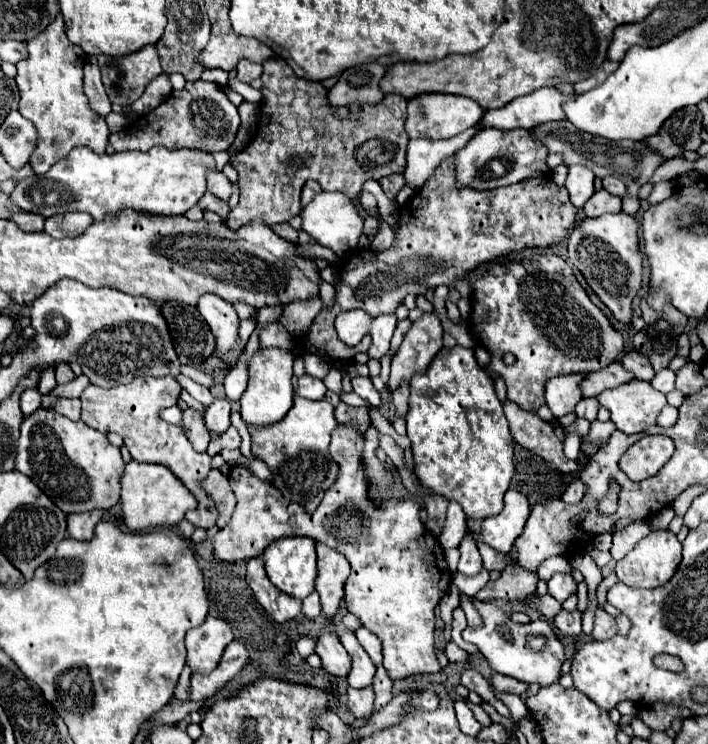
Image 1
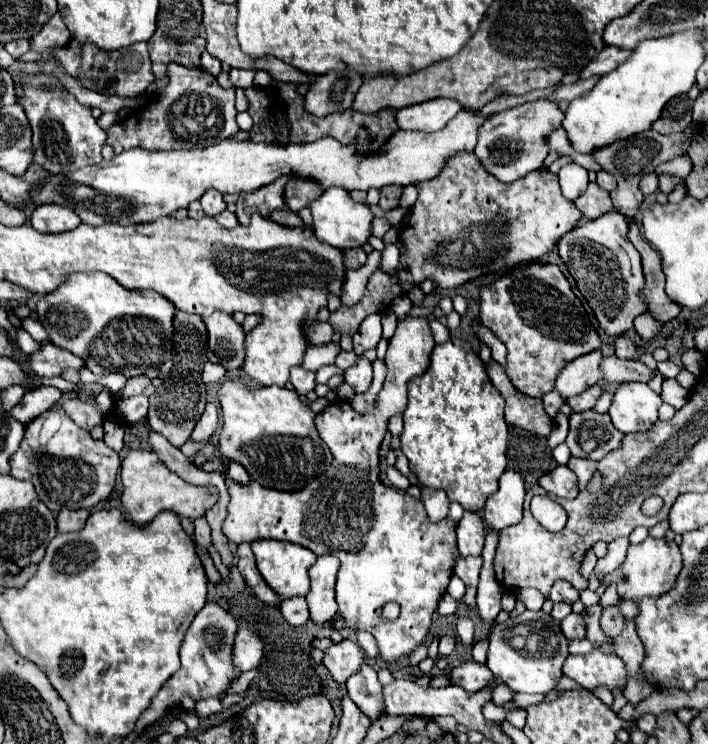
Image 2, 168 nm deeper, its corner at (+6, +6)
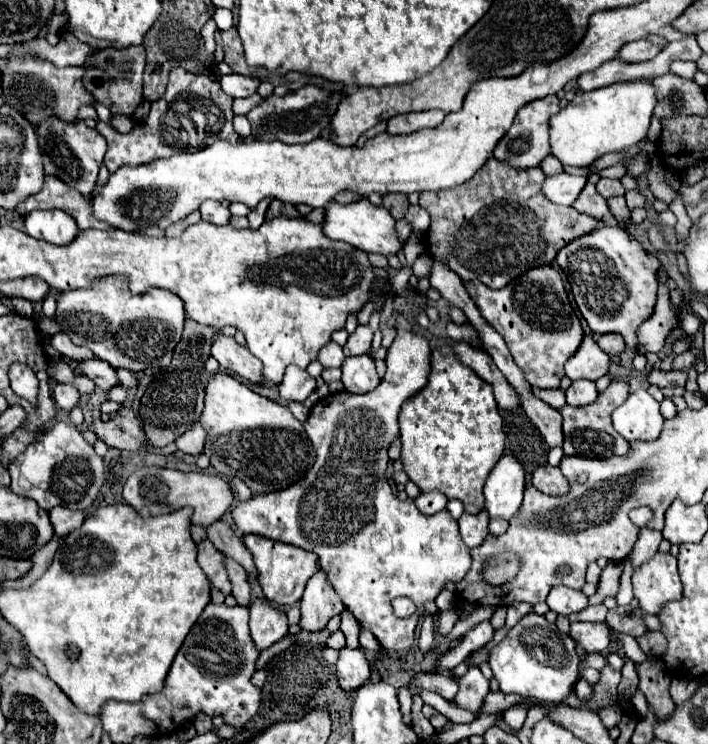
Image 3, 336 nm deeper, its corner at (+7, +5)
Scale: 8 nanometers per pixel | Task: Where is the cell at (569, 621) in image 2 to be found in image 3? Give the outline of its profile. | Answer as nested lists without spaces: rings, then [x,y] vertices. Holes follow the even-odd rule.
[[[572,623],[570,637],[588,649],[588,653],[606,651],[610,645],[610,629],[606,623]]]

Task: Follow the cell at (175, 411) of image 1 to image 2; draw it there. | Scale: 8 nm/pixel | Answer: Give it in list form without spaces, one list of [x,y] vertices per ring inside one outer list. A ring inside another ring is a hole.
[[[133,396],[133,398],[125,398],[125,400],[117,402],[117,414],[123,416],[123,420],[127,420],[131,424],[145,418],[147,412],[149,412],[147,396]]]

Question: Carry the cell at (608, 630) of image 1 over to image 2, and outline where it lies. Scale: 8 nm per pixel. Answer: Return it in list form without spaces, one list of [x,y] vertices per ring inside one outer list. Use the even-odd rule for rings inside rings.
[[[609,606],[609,608],[603,610],[603,614],[601,614],[601,630],[605,632],[605,636],[615,638],[623,630],[623,624],[625,624],[625,618],[621,616],[617,606]]]

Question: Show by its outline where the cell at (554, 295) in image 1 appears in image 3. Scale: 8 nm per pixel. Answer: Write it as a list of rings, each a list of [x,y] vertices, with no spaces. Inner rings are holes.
[[[536,267],[522,277],[510,281],[502,289],[490,289],[480,281],[468,281],[466,291],[478,305],[486,321],[502,335],[516,365],[524,371],[532,387],[556,389],[564,377],[564,363],[576,353],[582,343],[582,327],[568,303],[568,295],[560,273],[550,267]]]

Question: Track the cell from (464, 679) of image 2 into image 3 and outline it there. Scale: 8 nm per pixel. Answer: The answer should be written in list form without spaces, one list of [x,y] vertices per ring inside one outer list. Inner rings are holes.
[[[416,673],[408,689],[412,691],[412,695],[418,695],[420,689],[428,689],[442,695],[444,699],[452,699],[458,693],[458,681],[452,679],[450,675],[440,673]]]

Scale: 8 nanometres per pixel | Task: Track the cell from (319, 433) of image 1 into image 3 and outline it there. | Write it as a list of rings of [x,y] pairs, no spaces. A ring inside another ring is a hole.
[[[224,371],[208,379],[200,423],[206,429],[204,455],[210,459],[210,465],[226,477],[242,479],[252,493],[286,489],[300,481],[316,461],[302,423],[286,407],[256,395]]]

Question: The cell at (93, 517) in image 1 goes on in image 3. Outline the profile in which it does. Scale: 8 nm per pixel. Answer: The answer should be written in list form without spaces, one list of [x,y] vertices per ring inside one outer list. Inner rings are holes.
[[[54,507],[50,511],[50,521],[52,521],[52,527],[54,527],[54,535],[66,537],[70,531],[74,531],[82,525],[84,513],[82,511],[70,511],[66,507]]]

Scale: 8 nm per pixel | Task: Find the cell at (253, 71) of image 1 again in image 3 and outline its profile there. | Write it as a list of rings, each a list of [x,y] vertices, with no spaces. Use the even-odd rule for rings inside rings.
[[[232,73],[232,75],[224,75],[220,79],[220,85],[224,89],[224,93],[232,95],[234,99],[236,97],[250,97],[256,93],[260,81],[254,79],[254,77],[244,77],[244,75],[238,75],[238,73]]]

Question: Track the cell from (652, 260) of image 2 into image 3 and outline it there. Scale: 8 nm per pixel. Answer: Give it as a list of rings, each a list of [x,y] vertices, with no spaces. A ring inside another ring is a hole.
[[[610,197],[610,199],[608,199],[608,207],[610,207],[610,213],[612,213],[618,221],[628,219],[628,215],[630,215],[624,197]]]

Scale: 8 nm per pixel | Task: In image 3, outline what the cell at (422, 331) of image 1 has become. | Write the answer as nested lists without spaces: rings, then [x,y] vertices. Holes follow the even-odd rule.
[[[398,331],[398,337],[394,339],[392,347],[388,349],[388,355],[386,355],[386,363],[388,363],[388,369],[386,369],[386,375],[382,377],[380,385],[366,393],[366,395],[352,395],[348,391],[338,391],[338,393],[330,393],[328,397],[320,399],[312,409],[310,409],[310,415],[308,419],[304,421],[304,429],[312,441],[312,447],[316,451],[316,463],[312,465],[310,473],[306,473],[306,477],[282,491],[274,491],[274,493],[266,493],[266,495],[254,495],[250,501],[246,503],[238,503],[234,509],[232,509],[232,519],[238,527],[238,533],[246,535],[246,533],[254,533],[254,535],[262,535],[262,537],[268,537],[268,539],[274,539],[274,541],[282,541],[282,543],[290,543],[290,545],[296,545],[296,547],[302,547],[302,549],[308,549],[308,551],[314,551],[320,559],[320,567],[322,571],[326,573],[326,579],[330,581],[330,585],[334,587],[334,591],[340,595],[342,603],[346,605],[346,609],[358,619],[358,623],[372,631],[376,635],[376,639],[380,641],[380,645],[384,649],[394,649],[394,651],[408,651],[414,643],[414,629],[416,629],[416,623],[418,623],[418,617],[424,613],[424,601],[428,599],[436,599],[436,595],[444,589],[444,583],[446,581],[462,581],[462,577],[466,575],[466,571],[470,569],[470,553],[468,553],[468,547],[464,545],[464,541],[460,539],[460,531],[458,531],[458,521],[452,519],[450,511],[448,509],[442,509],[440,513],[436,515],[422,515],[418,511],[418,507],[414,505],[414,501],[406,499],[406,501],[400,501],[388,481],[386,481],[386,465],[388,465],[388,447],[390,443],[398,437],[398,413],[400,413],[400,407],[406,399],[410,399],[412,395],[416,395],[426,383],[428,383],[428,375],[430,375],[430,347],[428,347],[428,341],[422,337],[422,335],[414,335],[414,333],[406,333],[406,331]],[[394,597],[408,597],[410,601],[416,603],[416,613],[412,617],[406,617],[406,619],[400,619],[394,615],[392,611],[392,605],[390,601]]]

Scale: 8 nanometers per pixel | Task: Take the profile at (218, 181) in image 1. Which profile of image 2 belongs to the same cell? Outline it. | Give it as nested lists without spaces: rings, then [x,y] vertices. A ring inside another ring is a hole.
[[[211,188],[211,192],[205,192],[199,202],[201,202],[203,210],[207,212],[207,216],[215,216],[215,214],[219,214],[219,212],[225,210],[223,194],[221,194],[221,192],[215,192],[213,188]]]

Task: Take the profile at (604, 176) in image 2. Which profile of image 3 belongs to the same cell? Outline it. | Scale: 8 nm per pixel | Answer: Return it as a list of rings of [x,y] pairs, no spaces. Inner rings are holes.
[[[600,179],[598,183],[596,183],[596,189],[598,189],[598,193],[602,195],[602,197],[614,197],[614,195],[624,195],[624,187],[622,187],[622,183],[620,181],[616,181],[616,179]]]

